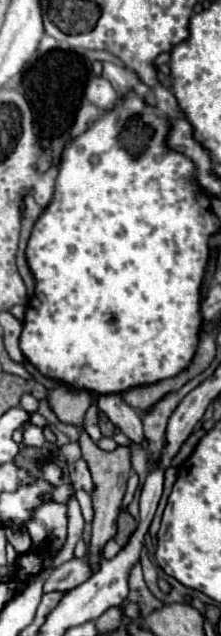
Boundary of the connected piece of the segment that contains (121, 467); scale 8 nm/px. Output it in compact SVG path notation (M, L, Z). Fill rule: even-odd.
M83 432L79 436L79 446L81 446L83 460L87 462L87 468L91 472L93 484L95 484L95 492L93 492L95 520L93 520L93 532L91 532L91 544L89 544L89 558L91 558L93 570L97 570L99 568L99 550L117 532L117 516L119 516L119 510L121 510L121 500L125 496L127 480L129 480L129 474L131 474L131 460L129 460L131 458L131 448L119 446L115 452L103 452L91 442L87 432Z

